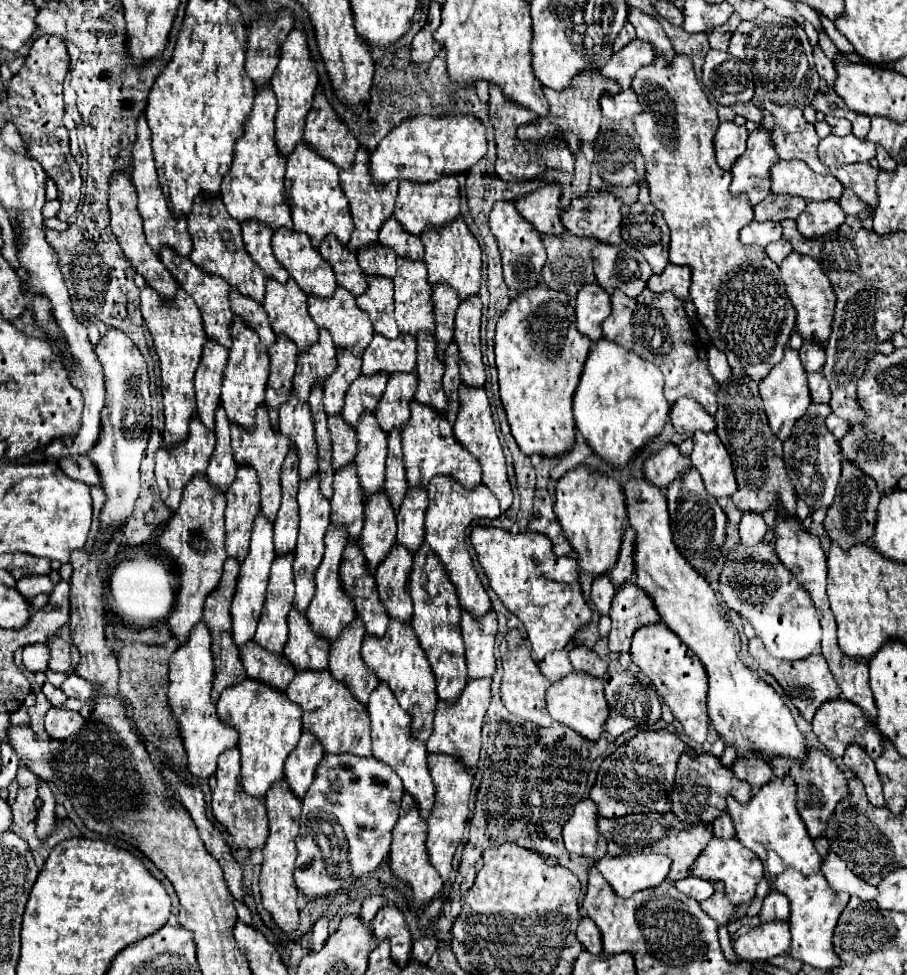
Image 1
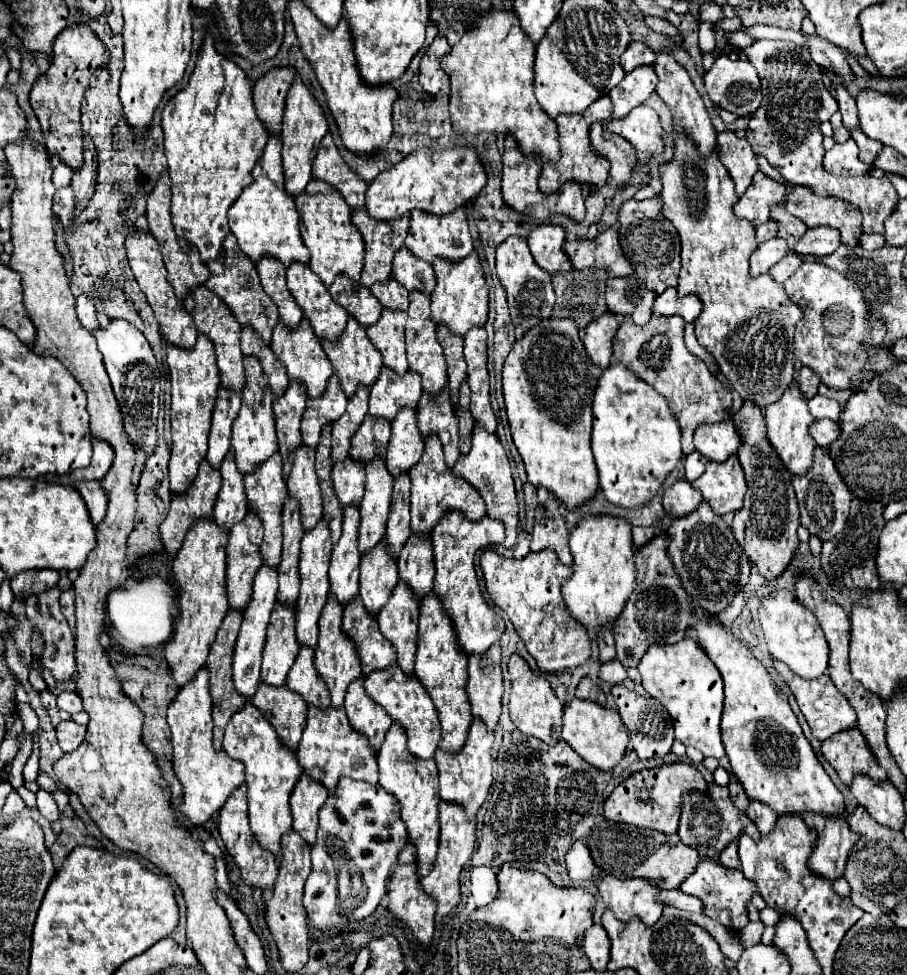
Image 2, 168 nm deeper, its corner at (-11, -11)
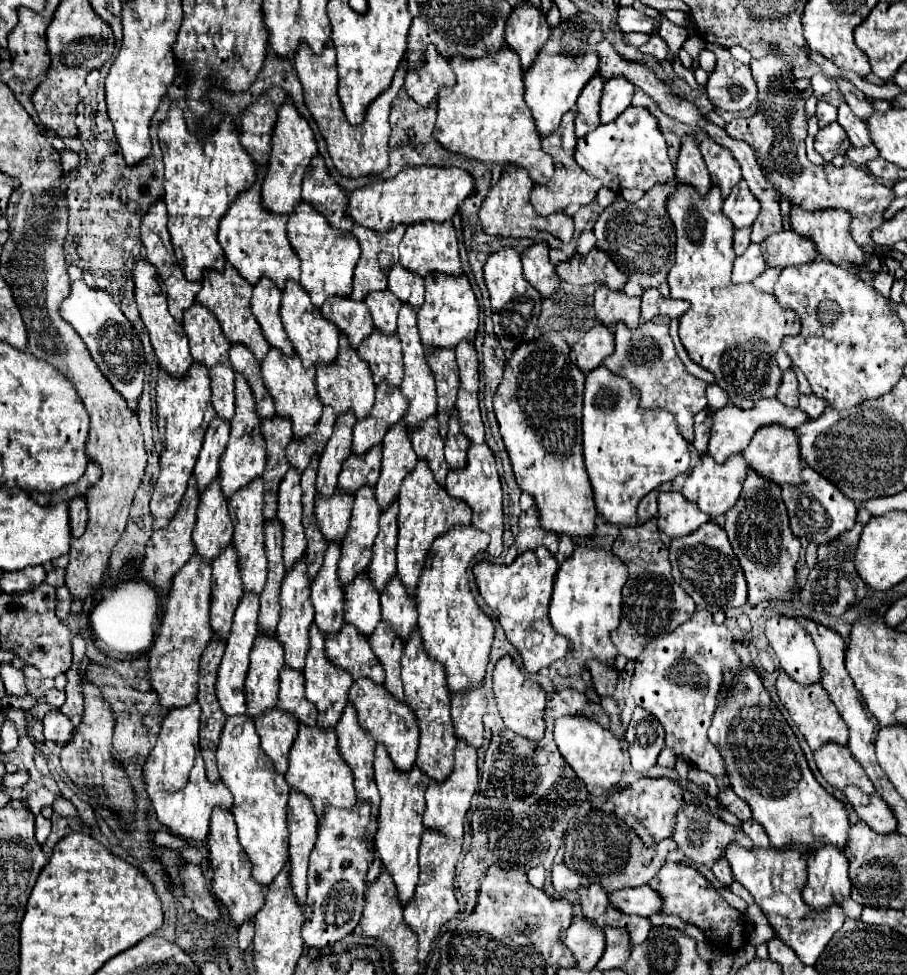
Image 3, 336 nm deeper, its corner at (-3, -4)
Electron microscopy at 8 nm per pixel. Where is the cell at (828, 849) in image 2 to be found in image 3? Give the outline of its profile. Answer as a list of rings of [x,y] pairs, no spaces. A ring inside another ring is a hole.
[[[823,846],[807,858],[807,882],[803,886],[803,900],[813,908],[825,908],[841,902],[849,894],[851,882],[847,878],[849,858],[835,846]]]

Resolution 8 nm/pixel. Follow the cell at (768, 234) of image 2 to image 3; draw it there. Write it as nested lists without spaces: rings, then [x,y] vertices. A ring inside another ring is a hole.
[[[741,228],[741,230],[735,230],[735,236],[733,236],[733,248],[735,248],[735,254],[743,254],[743,250],[751,244],[751,228]]]

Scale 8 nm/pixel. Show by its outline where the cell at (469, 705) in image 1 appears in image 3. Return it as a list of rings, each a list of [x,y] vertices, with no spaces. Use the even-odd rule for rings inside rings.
[[[459,742],[457,748],[455,748],[453,772],[443,782],[431,780],[429,786],[427,786],[427,792],[425,792],[427,810],[423,814],[425,828],[439,828],[445,836],[461,838],[463,836],[463,820],[465,820],[465,814],[467,814],[467,810],[471,806],[471,798],[477,792],[477,782],[479,782],[477,748],[467,746],[467,742]]]

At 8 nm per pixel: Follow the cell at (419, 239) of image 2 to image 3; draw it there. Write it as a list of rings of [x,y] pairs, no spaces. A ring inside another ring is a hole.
[[[419,222],[415,226],[409,226],[401,244],[399,244],[399,262],[421,276],[427,272],[445,272],[445,274],[461,274],[461,260],[459,260],[459,244],[457,244],[457,232],[453,228],[453,222]]]

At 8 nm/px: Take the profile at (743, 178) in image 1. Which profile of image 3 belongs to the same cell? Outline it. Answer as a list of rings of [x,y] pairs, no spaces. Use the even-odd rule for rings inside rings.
[[[739,180],[739,184],[731,190],[731,194],[723,202],[723,214],[731,218],[735,228],[749,228],[759,212],[759,200],[751,194],[747,182]]]

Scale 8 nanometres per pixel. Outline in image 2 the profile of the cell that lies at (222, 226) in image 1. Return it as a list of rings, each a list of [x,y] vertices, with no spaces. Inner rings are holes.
[[[231,235],[223,243],[221,257],[215,261],[209,261],[207,267],[211,271],[211,277],[205,283],[205,287],[211,293],[215,293],[231,309],[231,313],[235,315],[235,319],[239,321],[241,327],[253,327],[253,331],[263,339],[263,343],[269,345],[273,327],[277,325],[275,303],[263,293],[255,265],[251,265],[251,261],[247,261],[247,257],[243,257],[243,253],[239,253],[239,247],[235,245],[235,239]]]

